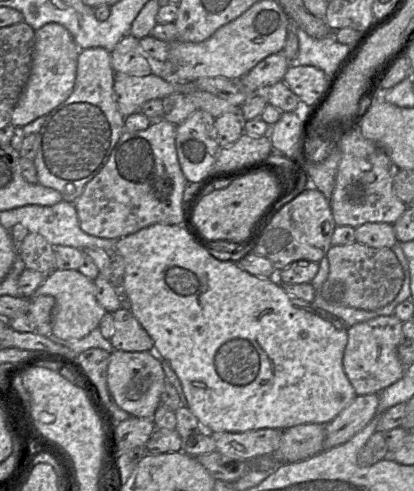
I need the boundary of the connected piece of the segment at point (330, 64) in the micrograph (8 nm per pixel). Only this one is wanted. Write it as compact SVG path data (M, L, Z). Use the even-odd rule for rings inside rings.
M298 27L299 54L291 65L314 66L323 70L327 77L332 76L355 46L338 42L336 32L324 39L315 39Z

